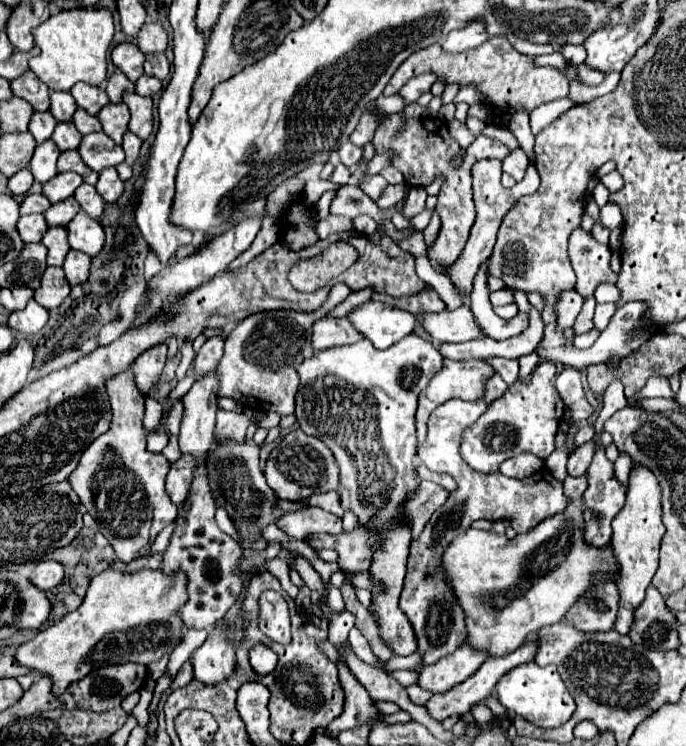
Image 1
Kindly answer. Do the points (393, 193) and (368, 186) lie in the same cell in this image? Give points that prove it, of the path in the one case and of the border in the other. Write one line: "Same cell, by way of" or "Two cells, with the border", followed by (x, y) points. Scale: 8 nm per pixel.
Two cells, with the border (376, 202), (381, 198), (381, 195), (383, 194), (383, 191), (388, 187), (388, 184)

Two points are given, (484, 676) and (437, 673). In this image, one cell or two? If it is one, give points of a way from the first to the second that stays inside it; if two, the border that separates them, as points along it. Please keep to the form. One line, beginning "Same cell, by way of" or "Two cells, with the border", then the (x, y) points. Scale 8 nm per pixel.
Two cells, with the border (437, 693), (449, 691), (455, 685), (459, 685), (459, 683), (471, 677), (479, 669), (480, 664), (483, 664), (484, 660), (487, 660), (488, 657)

